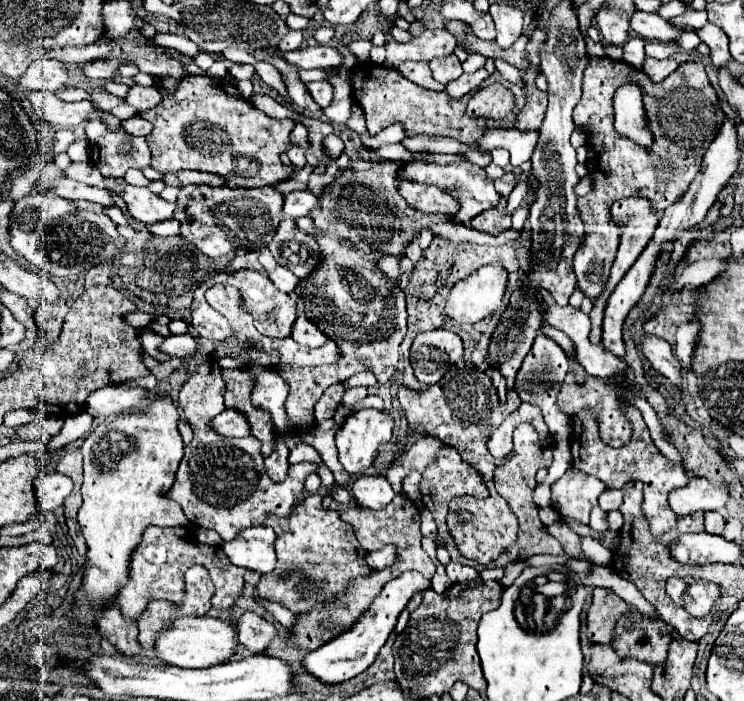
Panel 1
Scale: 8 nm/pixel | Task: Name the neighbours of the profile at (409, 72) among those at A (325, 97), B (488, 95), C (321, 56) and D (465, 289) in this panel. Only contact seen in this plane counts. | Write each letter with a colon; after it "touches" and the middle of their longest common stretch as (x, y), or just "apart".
A: apart
B: apart
C: apart
D: apart

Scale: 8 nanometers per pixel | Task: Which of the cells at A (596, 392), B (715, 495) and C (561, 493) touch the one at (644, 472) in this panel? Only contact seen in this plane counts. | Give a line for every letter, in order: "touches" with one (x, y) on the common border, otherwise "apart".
A: touches (598, 424)
B: touches (668, 496)
C: touches (591, 474)

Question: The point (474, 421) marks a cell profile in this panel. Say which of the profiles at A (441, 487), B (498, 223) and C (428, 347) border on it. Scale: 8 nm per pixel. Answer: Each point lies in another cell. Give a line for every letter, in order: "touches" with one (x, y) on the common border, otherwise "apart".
A: touches (468, 464)
B: apart
C: touches (440, 378)

